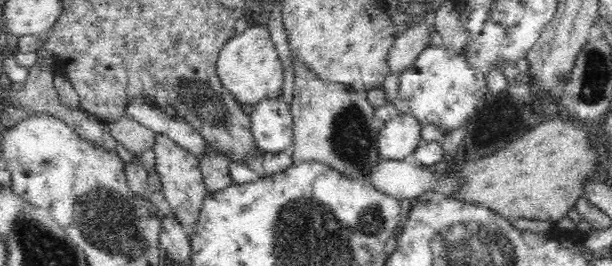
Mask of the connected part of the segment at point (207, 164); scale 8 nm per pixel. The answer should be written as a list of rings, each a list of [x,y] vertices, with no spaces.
[[[209,150],[200,157],[199,164],[208,192],[223,191],[235,185],[230,176],[230,163],[223,155]]]

